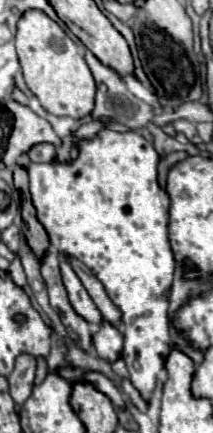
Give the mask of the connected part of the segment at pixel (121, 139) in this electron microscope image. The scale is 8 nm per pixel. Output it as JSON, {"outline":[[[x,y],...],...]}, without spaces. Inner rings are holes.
{"outline":[[[100,129],[92,139],[78,139],[78,157],[74,161],[58,163],[30,163],[30,195],[38,211],[38,221],[48,231],[50,243],[60,251],[80,259],[104,285],[110,301],[120,309],[124,335],[122,359],[130,371],[134,387],[144,399],[156,385],[156,375],[164,369],[164,361],[170,353],[170,329],[168,329],[168,295],[174,277],[174,255],[168,243],[168,209],[170,197],[158,185],[158,161],[154,145],[134,131],[118,133],[112,129]]]}

